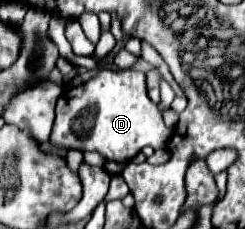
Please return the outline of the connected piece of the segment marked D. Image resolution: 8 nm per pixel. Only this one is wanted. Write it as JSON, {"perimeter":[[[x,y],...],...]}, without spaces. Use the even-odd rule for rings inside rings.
{"perimeter":[[[101,70],[91,80],[69,88],[57,102],[51,142],[61,148],[97,150],[105,160],[131,162],[145,146],[167,148],[173,130],[163,124],[157,104],[147,96],[145,74],[135,70]]]}

